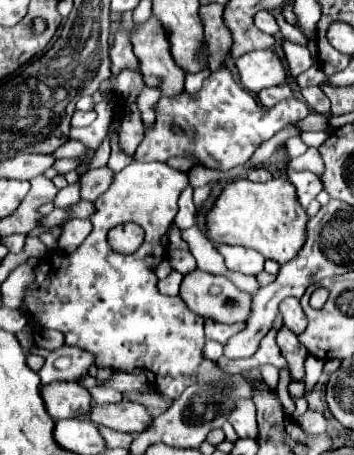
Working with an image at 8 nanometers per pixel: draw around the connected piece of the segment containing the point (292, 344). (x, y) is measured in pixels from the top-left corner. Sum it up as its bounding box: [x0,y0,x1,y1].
[277,325,309,381]

